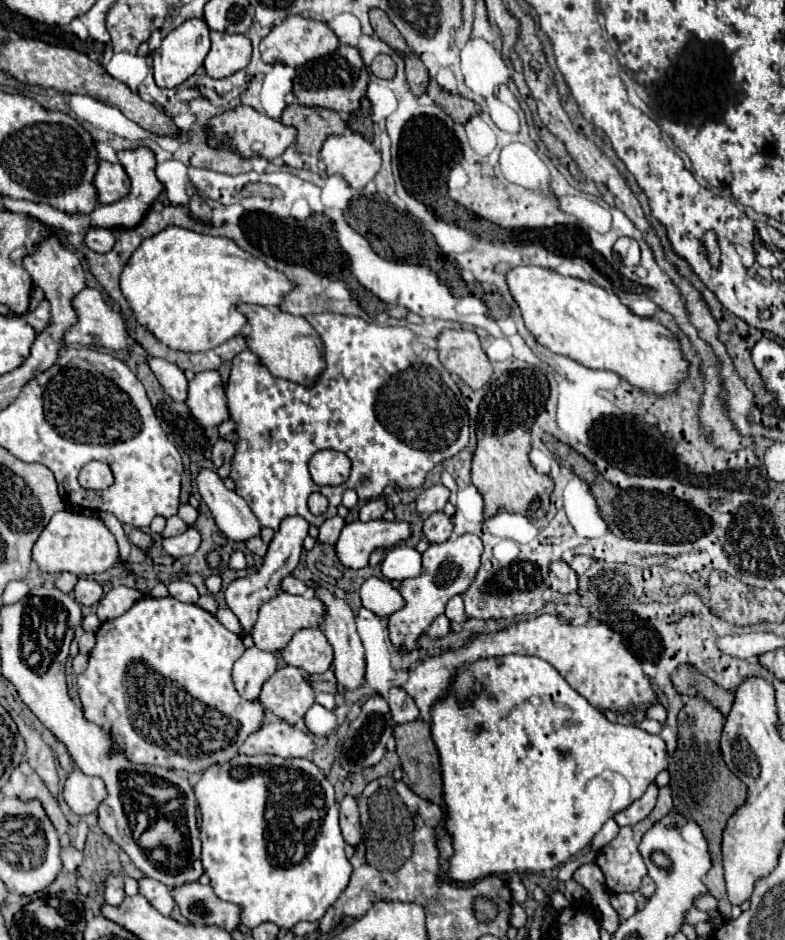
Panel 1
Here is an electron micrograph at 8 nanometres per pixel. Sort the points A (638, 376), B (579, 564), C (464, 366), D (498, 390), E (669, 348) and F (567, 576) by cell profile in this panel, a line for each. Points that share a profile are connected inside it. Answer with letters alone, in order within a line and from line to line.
A E
B
C
D
F

